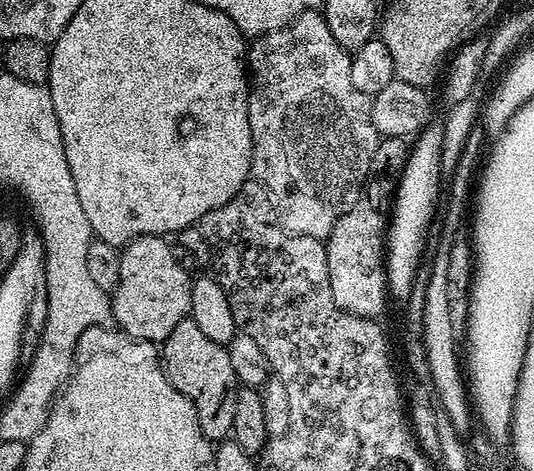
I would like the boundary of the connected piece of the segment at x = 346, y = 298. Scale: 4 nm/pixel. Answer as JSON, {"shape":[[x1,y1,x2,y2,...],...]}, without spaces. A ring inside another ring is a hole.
{"shape":[[362,199,349,213,343,213,330,231,326,239,328,250,328,270,330,271,330,291,334,291,334,303,338,303,340,309,352,313,355,317,379,318,380,312,390,305,388,296,388,280,386,279,386,230,389,218,386,209,368,199]]}

